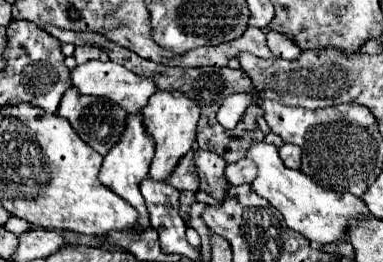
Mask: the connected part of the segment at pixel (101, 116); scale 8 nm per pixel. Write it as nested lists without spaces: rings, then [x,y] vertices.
[[[75,87],[67,89],[63,99],[61,99],[61,105],[57,109],[57,115],[65,117],[71,127],[77,131],[77,135],[93,149],[97,149],[101,155],[105,155],[111,145],[115,145],[123,133],[123,127],[125,127],[125,115],[127,111],[121,109],[119,105],[103,99],[103,97],[91,97],[91,95],[79,95]]]

